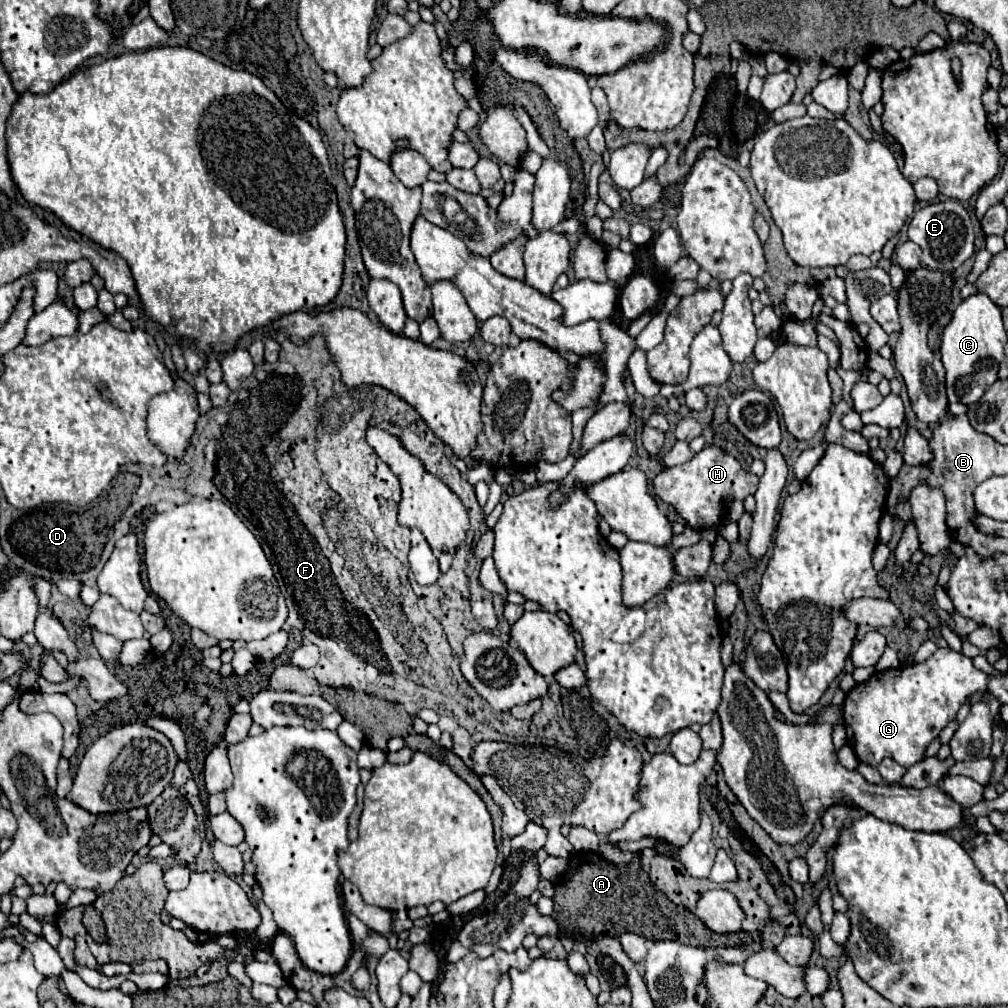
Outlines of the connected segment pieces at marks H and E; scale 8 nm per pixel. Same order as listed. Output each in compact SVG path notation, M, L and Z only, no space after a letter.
M706 445L684 465L660 471L652 479L652 485L656 497L660 497L670 507L674 507L674 511L686 521L688 527L696 531L704 531L704 529L718 529L726 521L728 517L728 509L724 503L726 499L732 501L744 499L746 495L758 489L758 481L760 477L746 471L734 455L726 453L718 445Z
M954 199L918 209L908 225L908 237L922 247L922 263L930 269L954 271L974 255L974 229L968 211Z

